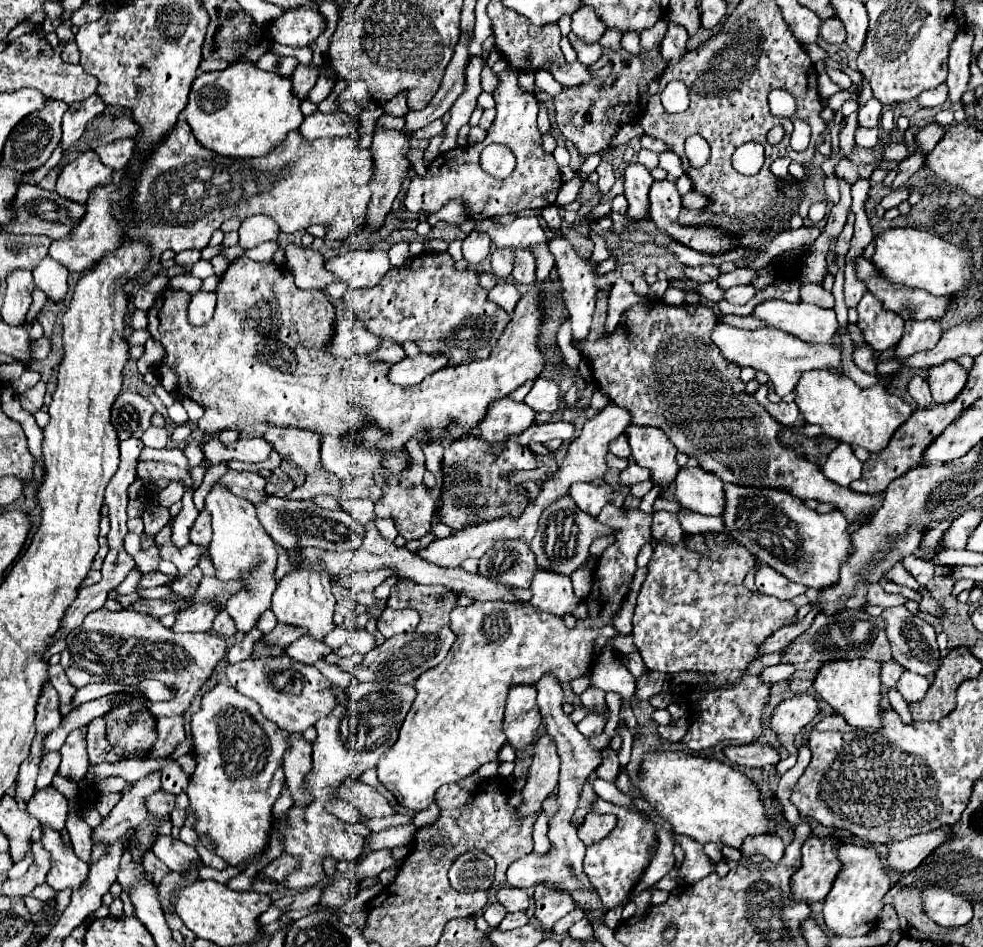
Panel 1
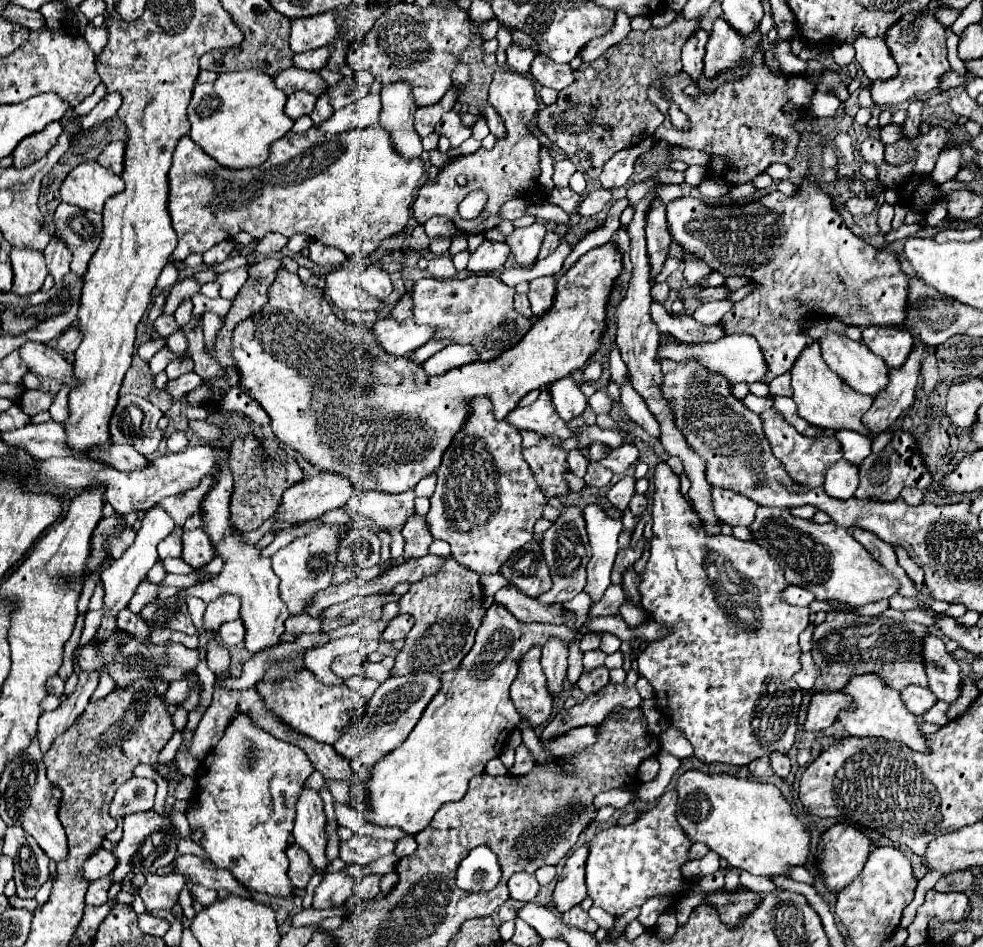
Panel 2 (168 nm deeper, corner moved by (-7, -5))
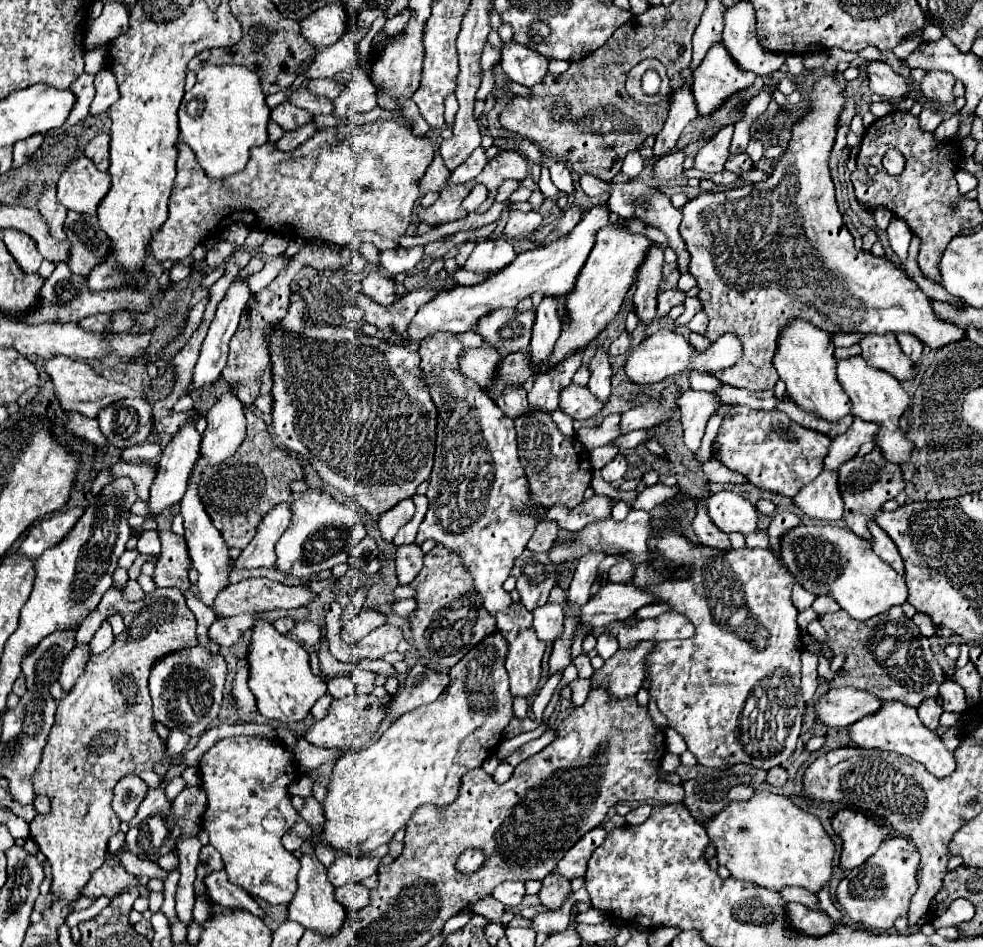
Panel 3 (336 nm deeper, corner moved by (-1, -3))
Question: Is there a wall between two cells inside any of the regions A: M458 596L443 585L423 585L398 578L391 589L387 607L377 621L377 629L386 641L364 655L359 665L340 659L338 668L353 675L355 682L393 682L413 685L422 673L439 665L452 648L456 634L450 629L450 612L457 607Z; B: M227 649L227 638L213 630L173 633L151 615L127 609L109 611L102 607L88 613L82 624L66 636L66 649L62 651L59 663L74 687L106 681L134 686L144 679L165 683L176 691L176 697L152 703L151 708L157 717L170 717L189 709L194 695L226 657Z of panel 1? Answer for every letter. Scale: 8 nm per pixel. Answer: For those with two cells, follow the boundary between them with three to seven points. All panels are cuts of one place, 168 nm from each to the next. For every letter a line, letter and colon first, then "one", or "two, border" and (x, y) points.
A: two, border (387, 606), (414, 608), (418, 612), (419, 620), (411, 632), (395, 634), (386, 639)
B: one

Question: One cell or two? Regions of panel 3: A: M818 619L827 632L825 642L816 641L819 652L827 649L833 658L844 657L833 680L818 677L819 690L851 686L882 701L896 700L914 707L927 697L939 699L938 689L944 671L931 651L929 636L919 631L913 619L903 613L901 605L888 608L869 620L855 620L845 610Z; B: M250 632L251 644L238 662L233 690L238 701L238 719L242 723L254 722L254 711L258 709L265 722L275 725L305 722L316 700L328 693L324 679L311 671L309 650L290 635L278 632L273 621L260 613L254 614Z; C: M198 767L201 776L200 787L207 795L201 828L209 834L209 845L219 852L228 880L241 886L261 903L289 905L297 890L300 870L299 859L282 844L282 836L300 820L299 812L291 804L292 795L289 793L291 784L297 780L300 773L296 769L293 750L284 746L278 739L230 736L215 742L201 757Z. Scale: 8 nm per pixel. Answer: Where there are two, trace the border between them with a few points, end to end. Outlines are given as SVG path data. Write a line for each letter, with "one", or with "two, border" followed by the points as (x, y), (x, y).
A: one
B: two, border (246, 655), (246, 684), (254, 697), (256, 708)
C: one

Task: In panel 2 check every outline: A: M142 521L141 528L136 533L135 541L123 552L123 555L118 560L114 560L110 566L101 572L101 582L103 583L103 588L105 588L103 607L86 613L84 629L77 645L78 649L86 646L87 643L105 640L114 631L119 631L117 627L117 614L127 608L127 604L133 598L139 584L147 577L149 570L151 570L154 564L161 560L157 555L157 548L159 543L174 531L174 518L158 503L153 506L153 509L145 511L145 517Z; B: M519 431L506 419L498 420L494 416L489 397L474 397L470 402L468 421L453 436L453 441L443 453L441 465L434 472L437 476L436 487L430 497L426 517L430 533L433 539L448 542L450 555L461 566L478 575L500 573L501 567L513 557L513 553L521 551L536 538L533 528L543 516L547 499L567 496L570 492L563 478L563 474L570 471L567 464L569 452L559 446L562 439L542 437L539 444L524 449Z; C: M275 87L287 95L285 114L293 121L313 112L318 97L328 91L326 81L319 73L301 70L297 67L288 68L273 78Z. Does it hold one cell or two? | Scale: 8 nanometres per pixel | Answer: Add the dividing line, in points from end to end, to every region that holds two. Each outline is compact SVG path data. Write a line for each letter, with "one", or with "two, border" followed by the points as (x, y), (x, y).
A: two, border (103, 606), (104, 614), (90, 642)
B: two, border (523, 448), (521, 450), (522, 457), (532, 471), (536, 483), (548, 497)
C: two, border (288, 97), (297, 90), (304, 90), (317, 97)

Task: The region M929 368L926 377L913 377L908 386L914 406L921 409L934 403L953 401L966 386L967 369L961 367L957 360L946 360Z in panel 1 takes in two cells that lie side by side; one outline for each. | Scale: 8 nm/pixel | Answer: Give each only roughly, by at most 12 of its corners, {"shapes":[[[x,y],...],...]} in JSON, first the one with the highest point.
{"shapes":[[[957,360],[929,367],[925,379],[935,403],[953,401],[966,386]],[[925,376],[913,377],[908,391],[914,406],[935,403]]]}

